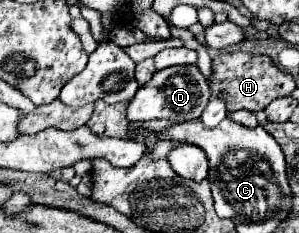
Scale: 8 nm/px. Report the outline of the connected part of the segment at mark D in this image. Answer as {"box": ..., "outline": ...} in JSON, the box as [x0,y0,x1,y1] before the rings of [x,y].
{"box":[128,64,212,122],"outline":[[[196,64],[164,68],[164,70],[156,72],[150,82],[140,86],[136,96],[130,100],[128,120],[130,122],[148,122],[148,120],[156,120],[156,118],[166,118],[166,120],[176,120],[176,122],[196,120],[202,116],[210,96],[212,94],[208,90],[208,82]]]}

